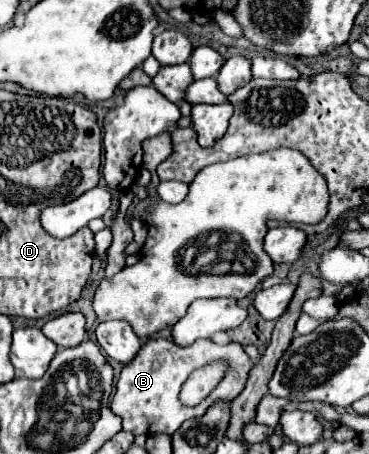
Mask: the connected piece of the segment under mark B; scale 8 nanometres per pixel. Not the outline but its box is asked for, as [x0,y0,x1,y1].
[110,338,254,436]

